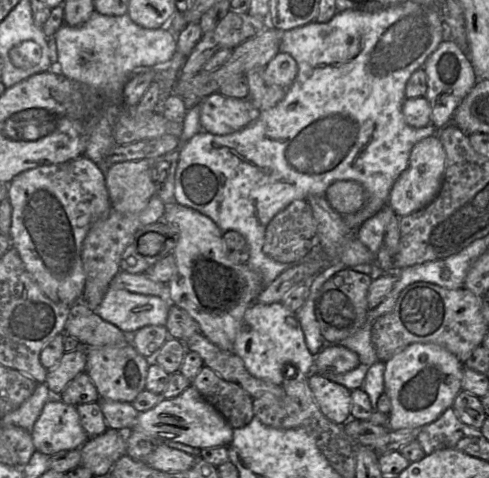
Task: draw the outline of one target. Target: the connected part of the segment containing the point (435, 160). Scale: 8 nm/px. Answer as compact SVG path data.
M438 134L431 135L414 145L408 167L394 182L388 205L399 217L407 216L429 205L439 194L446 167L446 153Z

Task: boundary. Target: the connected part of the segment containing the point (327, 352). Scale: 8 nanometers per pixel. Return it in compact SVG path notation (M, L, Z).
M340 344L324 345L314 358L312 373L343 374L353 370L359 364L359 357L354 351Z

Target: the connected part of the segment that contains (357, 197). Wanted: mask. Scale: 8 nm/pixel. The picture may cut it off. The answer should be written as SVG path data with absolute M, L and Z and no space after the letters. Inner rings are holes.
M340 180L327 188L324 197L337 213L344 216L363 207L366 192L359 182Z

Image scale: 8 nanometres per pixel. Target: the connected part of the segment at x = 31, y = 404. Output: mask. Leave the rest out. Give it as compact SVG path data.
M46 383L37 385L34 393L16 410L8 413L1 419L2 427L18 426L31 432L38 420L44 405L52 398Z

